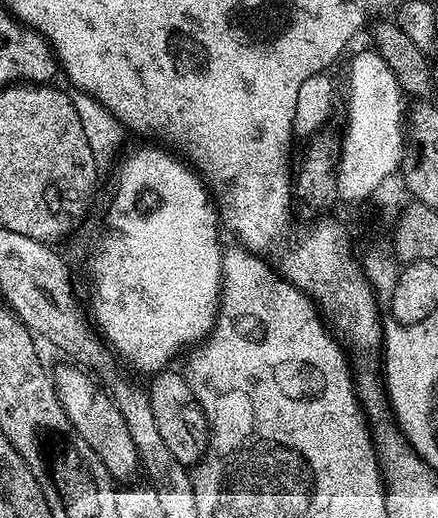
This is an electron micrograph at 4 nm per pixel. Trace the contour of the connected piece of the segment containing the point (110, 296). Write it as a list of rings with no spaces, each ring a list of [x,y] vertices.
[[[152,145],[156,146],[140,146],[137,150],[132,150],[125,156],[124,163],[121,164],[120,171],[116,174],[116,187],[112,190],[112,203],[108,206],[108,215],[104,218],[104,235],[97,240],[96,247],[93,248],[92,255],[88,258],[88,270],[92,273],[91,321],[94,323],[99,337],[117,355],[120,353],[122,357],[128,358],[129,364],[134,369],[141,370],[142,373],[148,374],[147,376],[155,376],[160,371],[169,369],[171,362],[168,361],[183,346],[188,346],[187,348],[195,347],[197,344],[203,343],[212,333],[212,327],[216,325],[216,316],[220,305],[220,287],[222,285],[220,277],[220,260],[222,257],[220,230],[222,231],[222,226],[218,221],[217,207],[210,204],[209,187],[183,157],[177,156],[171,149],[165,148],[163,145]]]

